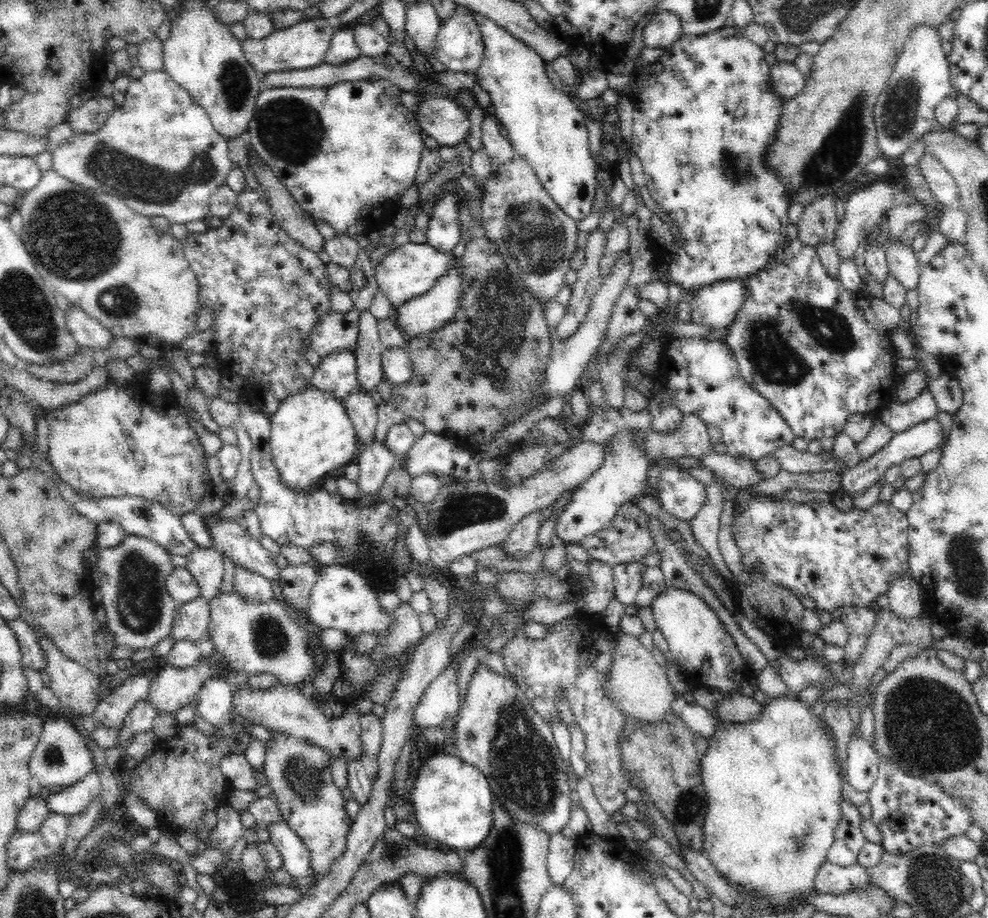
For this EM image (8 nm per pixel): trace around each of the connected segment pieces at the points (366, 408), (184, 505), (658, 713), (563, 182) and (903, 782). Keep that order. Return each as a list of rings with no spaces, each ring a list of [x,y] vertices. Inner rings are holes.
[[[358,387],[343,402],[357,432],[358,445],[367,447],[375,438],[377,407],[372,396]]]
[[[110,378],[110,383],[106,383],[100,390],[50,410],[46,413],[50,430],[47,454],[56,477],[66,481],[72,489],[86,495],[88,499],[138,496],[160,503],[172,514],[183,515],[196,511],[208,493],[204,487],[207,459],[198,434],[178,406],[173,393],[153,392],[146,385],[136,387],[134,382],[118,386]]]
[[[620,632],[614,638],[612,656],[613,664],[605,682],[605,696],[628,717],[648,723],[663,721],[678,696],[671,686],[667,671],[656,662],[653,652],[644,647],[638,638]]]
[[[480,13],[473,14],[474,20],[482,33],[483,59],[477,70],[477,82],[489,92],[490,109],[501,127],[506,127],[506,138],[516,152],[528,161],[538,181],[550,194],[555,204],[574,221],[581,221],[592,213],[596,196],[598,163],[589,149],[588,133],[576,101],[554,87],[546,75],[545,60],[532,47],[508,33],[504,27]]]
[[[879,758],[875,783],[868,790],[871,819],[881,832],[879,844],[890,854],[906,854],[919,846],[938,844],[962,836],[972,826],[970,810],[959,804],[940,783],[910,775],[890,759]]]

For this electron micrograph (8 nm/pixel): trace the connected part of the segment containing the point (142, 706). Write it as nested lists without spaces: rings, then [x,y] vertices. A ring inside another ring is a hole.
[[[140,700],[140,702],[132,708],[132,712],[126,717],[124,727],[119,733],[116,747],[128,748],[138,734],[151,730],[155,716],[158,714],[156,708],[150,703],[150,700]]]

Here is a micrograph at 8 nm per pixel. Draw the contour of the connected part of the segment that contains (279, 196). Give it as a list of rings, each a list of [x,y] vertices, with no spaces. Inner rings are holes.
[[[251,146],[247,158],[248,169],[253,172],[262,191],[268,195],[274,221],[281,224],[286,234],[300,245],[316,253],[322,252],[326,240],[318,232],[314,219],[298,205],[298,201],[283,186],[276,173],[260,160]]]

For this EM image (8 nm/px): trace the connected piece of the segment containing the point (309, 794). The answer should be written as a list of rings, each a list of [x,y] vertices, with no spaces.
[[[273,732],[272,746],[265,751],[264,774],[275,796],[281,818],[304,841],[310,851],[310,866],[317,878],[328,874],[330,866],[346,850],[353,820],[348,815],[342,790],[334,785],[330,770],[332,753],[294,736]]]

